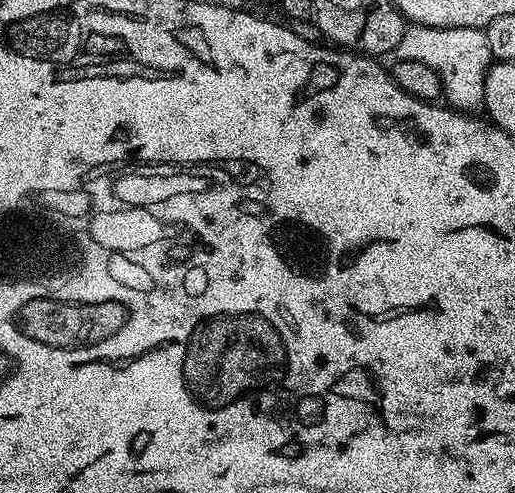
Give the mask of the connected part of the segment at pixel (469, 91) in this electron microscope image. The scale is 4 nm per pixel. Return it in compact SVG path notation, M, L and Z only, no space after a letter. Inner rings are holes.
M416 25L407 32L400 43L398 55L400 59L413 59L435 68L441 77L441 86L446 99L448 97L452 101L476 101L476 103L483 100L483 86L488 75L484 65L491 65L493 62L489 37L483 28ZM433 46L442 47L440 53L434 53Z

